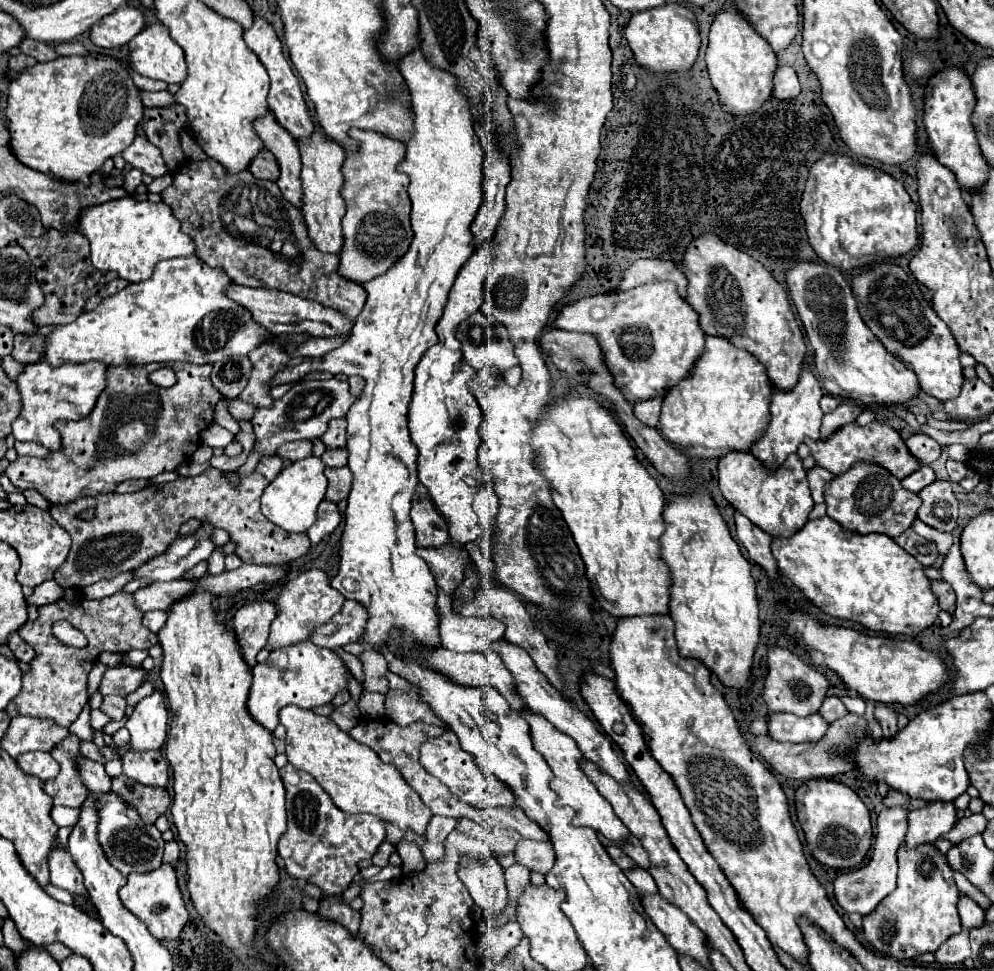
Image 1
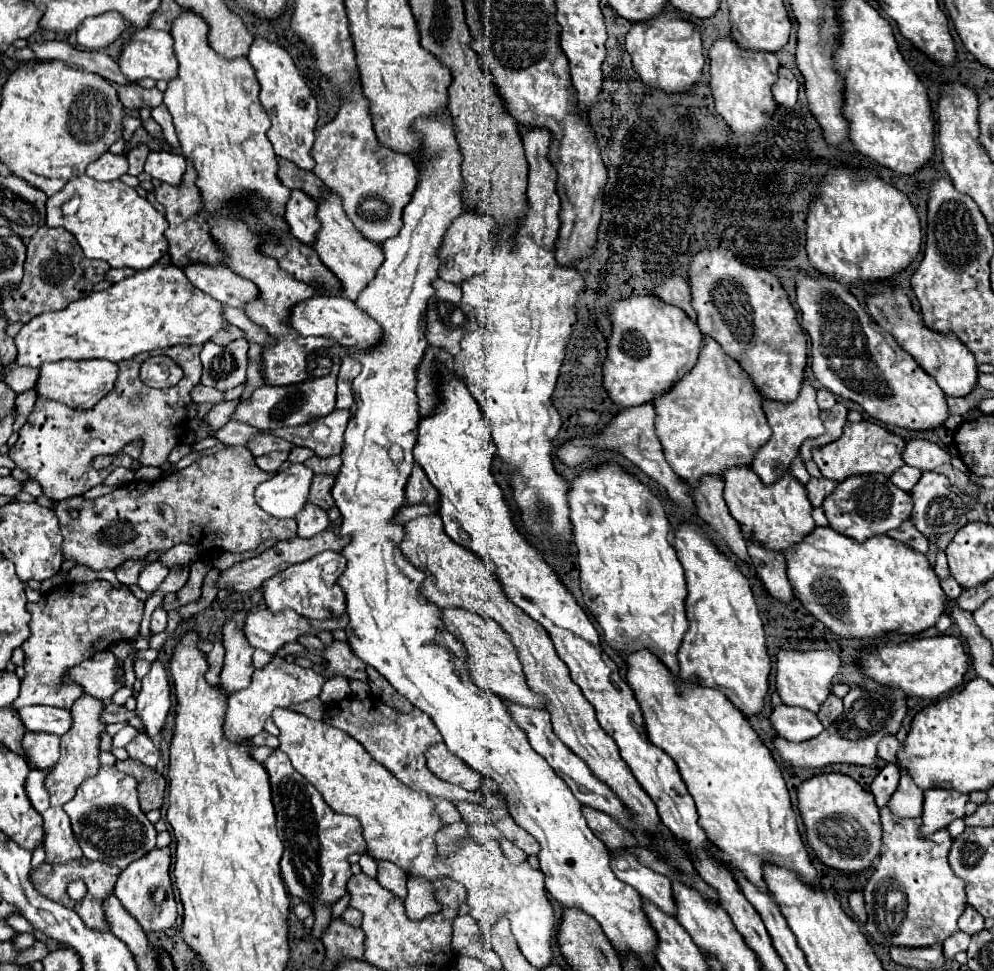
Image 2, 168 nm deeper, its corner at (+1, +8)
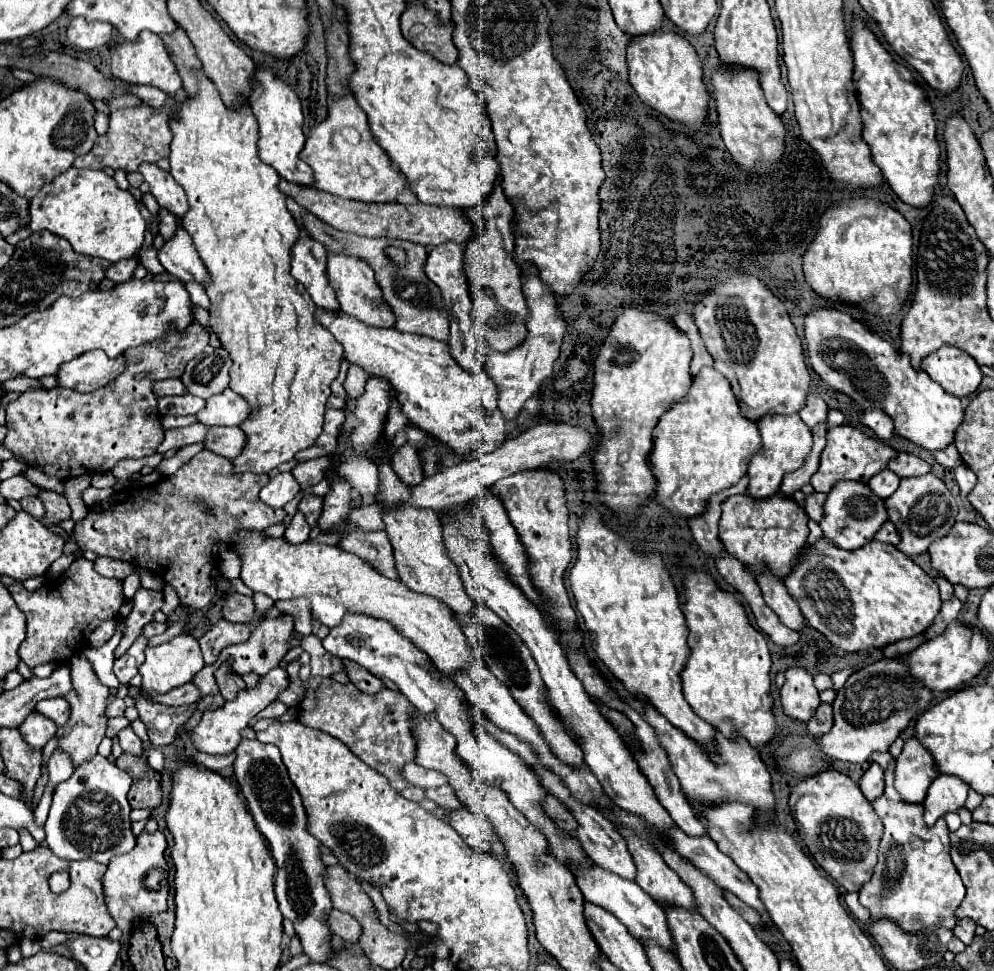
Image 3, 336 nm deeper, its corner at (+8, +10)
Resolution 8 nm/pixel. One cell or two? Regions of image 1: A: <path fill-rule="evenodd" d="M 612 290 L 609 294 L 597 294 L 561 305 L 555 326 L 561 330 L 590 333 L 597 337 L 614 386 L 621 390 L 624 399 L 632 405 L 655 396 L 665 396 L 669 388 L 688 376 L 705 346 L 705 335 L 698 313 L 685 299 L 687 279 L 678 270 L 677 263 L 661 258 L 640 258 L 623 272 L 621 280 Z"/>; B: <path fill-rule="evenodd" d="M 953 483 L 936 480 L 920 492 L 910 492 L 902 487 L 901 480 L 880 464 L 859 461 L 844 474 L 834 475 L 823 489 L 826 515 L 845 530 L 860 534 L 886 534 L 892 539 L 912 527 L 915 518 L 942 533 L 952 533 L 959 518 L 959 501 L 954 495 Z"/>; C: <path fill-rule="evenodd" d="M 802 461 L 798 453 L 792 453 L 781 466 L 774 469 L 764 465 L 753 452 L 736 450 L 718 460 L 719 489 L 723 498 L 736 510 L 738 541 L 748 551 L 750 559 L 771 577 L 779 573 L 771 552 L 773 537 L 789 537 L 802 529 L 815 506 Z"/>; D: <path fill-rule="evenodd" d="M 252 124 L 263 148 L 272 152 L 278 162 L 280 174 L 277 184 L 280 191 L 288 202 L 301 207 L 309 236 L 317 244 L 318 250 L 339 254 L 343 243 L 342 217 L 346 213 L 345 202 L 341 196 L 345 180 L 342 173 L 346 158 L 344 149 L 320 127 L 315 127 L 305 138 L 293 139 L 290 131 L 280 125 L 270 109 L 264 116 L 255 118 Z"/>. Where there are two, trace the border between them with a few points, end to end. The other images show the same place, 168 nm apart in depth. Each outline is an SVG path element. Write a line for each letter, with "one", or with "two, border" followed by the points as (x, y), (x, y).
A: two, border (612, 291), (628, 289), (647, 282), (668, 280), (676, 286), (678, 292), (684, 297)
B: two, border (917, 492), (921, 502), (917, 509), (917, 517)
C: two, border (736, 511), (742, 512), (761, 529), (773, 536)
D: two, border (297, 139), (296, 143), (301, 162), (299, 173), (301, 207)

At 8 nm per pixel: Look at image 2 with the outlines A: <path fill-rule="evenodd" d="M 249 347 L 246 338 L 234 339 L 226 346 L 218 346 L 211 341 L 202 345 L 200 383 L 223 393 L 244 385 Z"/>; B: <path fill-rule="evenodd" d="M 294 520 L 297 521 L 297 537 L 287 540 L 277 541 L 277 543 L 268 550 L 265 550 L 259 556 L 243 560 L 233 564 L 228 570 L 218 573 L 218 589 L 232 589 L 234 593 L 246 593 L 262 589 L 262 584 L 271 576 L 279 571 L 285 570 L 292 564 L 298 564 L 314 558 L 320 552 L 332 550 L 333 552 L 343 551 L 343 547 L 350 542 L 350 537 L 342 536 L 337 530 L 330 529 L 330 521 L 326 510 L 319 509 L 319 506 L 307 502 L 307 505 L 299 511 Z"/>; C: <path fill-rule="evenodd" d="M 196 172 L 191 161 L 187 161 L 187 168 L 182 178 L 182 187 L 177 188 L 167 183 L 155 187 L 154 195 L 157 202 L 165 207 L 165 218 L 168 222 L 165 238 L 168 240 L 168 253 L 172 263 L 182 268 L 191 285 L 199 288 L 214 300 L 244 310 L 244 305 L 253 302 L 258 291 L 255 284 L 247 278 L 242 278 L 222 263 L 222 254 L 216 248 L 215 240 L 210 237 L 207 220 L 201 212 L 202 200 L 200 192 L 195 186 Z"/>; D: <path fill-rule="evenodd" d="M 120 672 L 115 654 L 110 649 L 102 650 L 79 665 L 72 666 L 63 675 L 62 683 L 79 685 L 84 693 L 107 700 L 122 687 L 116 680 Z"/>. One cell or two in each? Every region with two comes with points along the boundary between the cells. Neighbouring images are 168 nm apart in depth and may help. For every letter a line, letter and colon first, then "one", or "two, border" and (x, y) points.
A: one
B: two, border (327, 528), (311, 537), (297, 537)
C: two, border (222, 263), (215, 264), (192, 260), (182, 269)
D: one

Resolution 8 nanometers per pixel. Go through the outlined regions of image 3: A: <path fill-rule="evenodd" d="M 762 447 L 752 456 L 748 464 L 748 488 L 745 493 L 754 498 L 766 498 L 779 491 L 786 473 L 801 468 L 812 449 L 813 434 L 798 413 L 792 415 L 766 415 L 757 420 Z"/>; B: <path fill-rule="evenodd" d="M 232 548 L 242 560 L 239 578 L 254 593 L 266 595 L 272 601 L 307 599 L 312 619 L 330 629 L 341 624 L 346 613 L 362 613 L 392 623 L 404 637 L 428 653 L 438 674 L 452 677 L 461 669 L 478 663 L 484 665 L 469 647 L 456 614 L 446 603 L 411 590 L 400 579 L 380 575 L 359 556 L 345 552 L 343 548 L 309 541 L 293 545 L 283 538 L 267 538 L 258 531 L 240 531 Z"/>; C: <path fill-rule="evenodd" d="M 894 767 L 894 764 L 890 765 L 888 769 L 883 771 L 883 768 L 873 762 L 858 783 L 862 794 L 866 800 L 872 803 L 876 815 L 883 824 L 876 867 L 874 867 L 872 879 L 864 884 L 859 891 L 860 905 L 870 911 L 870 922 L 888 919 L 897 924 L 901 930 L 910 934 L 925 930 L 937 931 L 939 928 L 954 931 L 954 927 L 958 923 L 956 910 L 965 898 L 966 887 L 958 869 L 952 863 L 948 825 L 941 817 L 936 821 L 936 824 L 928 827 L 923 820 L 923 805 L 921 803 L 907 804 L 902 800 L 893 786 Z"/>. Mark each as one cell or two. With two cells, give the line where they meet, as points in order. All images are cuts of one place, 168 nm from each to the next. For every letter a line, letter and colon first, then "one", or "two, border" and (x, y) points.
A: one
B: one
C: two, border (884, 771), (883, 792), (870, 802)

